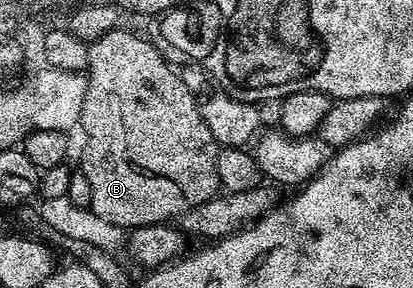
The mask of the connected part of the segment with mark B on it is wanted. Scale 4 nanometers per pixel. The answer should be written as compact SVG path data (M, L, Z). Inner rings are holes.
M114 27L87 45L87 90L79 125L87 136L81 171L89 179L90 210L124 231L143 225L174 222L185 211L220 192L217 159L221 148L213 139L191 89L174 73L154 40L146 41L127 29Z

